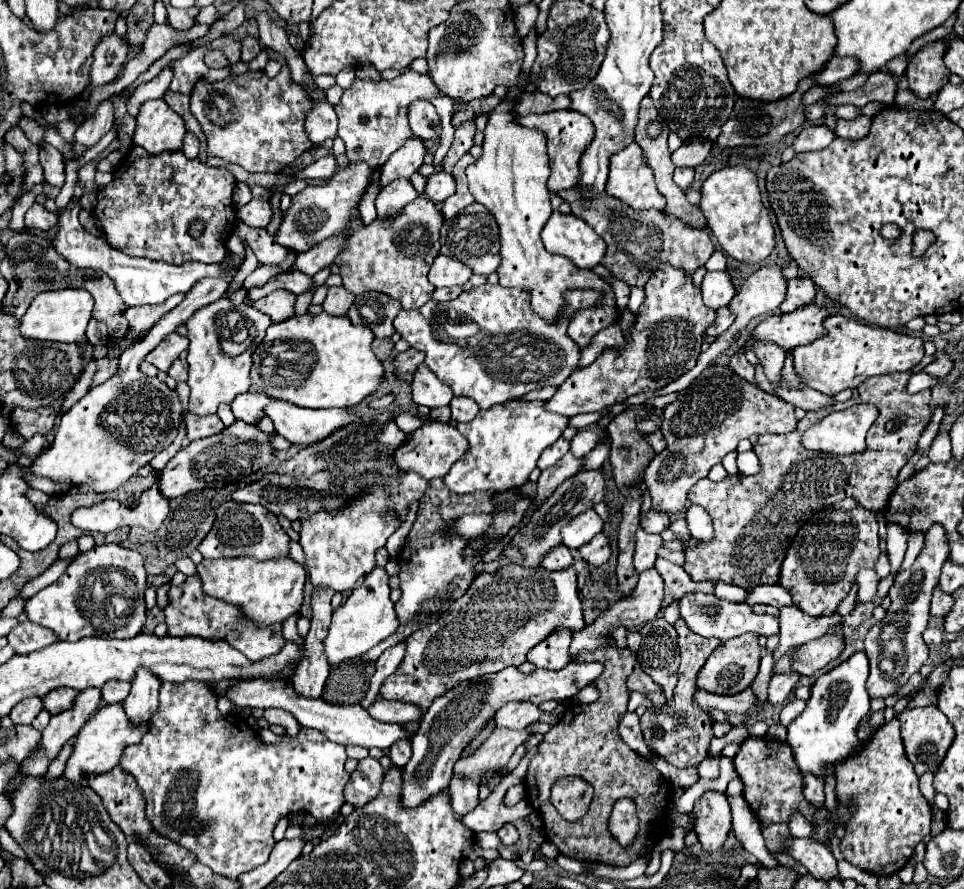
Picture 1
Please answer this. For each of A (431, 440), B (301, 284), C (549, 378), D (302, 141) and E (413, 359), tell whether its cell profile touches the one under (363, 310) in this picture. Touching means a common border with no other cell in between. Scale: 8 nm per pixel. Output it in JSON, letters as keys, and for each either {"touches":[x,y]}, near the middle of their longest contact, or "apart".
{"A":"apart","B":"apart","C":{"touches":[394,318]},"D":"apart","E":"apart"}

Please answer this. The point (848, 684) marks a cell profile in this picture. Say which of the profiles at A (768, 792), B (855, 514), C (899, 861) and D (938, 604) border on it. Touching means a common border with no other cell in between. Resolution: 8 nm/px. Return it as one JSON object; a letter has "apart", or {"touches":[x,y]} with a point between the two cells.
{"A":{"touches":[793,758]},"B":"apart","C":{"touches":[847,756]},"D":"apart"}

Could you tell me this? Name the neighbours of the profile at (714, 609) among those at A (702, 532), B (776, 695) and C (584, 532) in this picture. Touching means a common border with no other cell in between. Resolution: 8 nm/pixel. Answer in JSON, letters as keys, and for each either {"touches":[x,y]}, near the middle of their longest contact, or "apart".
{"A":"apart","B":"apart","C":"apart"}

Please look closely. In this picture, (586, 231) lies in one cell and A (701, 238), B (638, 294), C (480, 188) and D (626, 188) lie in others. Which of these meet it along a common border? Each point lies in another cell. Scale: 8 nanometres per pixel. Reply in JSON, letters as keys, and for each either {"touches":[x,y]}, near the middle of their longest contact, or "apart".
{"A":{"touches":[595,233]},"B":"apart","C":{"touches":[558,253]},"D":"apart"}

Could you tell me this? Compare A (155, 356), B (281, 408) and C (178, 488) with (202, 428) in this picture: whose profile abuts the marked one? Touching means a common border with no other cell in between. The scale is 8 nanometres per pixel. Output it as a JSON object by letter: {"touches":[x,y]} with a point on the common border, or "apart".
{"A":"apart","B":"apart","C":{"touches":[207,437]}}

